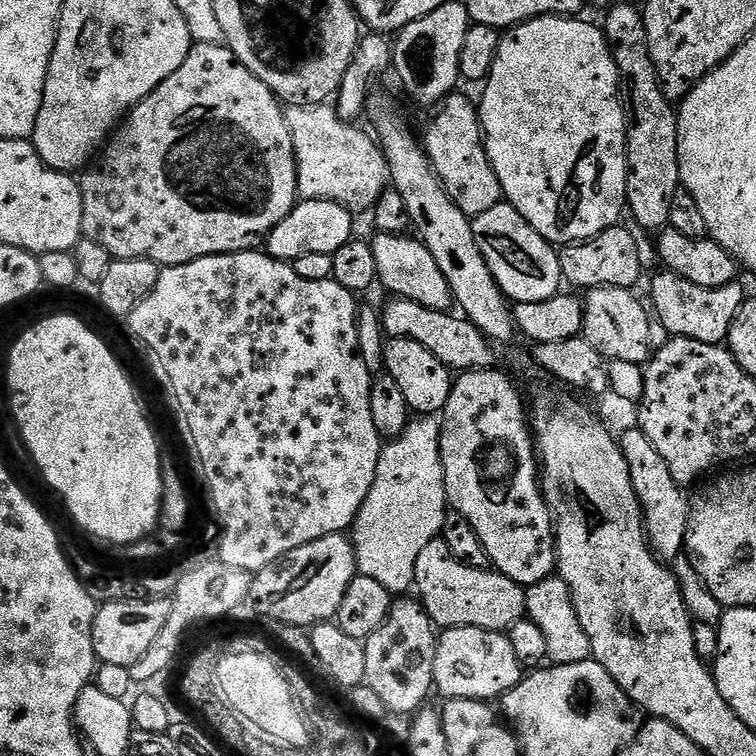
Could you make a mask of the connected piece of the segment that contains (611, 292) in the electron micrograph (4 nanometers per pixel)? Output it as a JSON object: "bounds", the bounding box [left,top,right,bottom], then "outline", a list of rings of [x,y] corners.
{"bounds":[583,288,650,365],"outline":[[[593,288],[583,297],[584,330],[583,338],[611,362],[634,362],[647,365],[650,359],[649,320],[642,310],[640,296],[626,288]]]}

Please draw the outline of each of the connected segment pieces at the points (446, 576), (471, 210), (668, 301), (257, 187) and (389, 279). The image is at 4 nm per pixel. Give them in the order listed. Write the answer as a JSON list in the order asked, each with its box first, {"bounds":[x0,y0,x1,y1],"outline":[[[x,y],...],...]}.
[{"bounds":[415,538,525,632],"outline":[[[442,538],[434,539],[422,554],[418,554],[415,591],[432,623],[441,629],[458,626],[485,628],[491,632],[504,632],[514,622],[525,619],[525,585],[506,578],[502,573],[487,568],[468,568],[454,554]]]},{"bounds":[422,94,502,218],"outline":[[[453,94],[439,105],[436,117],[428,124],[428,133],[422,136],[422,147],[428,154],[436,177],[440,184],[448,191],[448,197],[456,203],[458,210],[462,210],[470,218],[478,214],[486,214],[496,204],[501,203],[502,193],[500,183],[490,166],[490,158],[484,149],[484,134],[480,131],[480,114],[475,103],[472,104],[461,94]]]},{"bounds":[650,270,746,345],"outline":[[[660,270],[653,278],[650,294],[654,298],[658,319],[671,337],[681,336],[694,342],[718,345],[723,345],[727,341],[730,322],[734,322],[734,314],[738,314],[746,298],[746,291],[744,292],[740,282],[717,288],[694,286],[694,282],[686,282],[686,278],[667,270]]]},{"bounds":[78,43,298,268],"outline":[[[193,43],[190,54],[186,54],[186,62],[182,62],[182,66],[178,66],[178,70],[174,70],[174,74],[170,74],[166,82],[159,84],[139,106],[128,113],[105,143],[95,163],[79,177],[78,183],[82,194],[83,239],[98,242],[98,246],[103,246],[113,260],[146,258],[166,268],[182,266],[186,262],[194,262],[207,256],[255,249],[259,245],[256,243],[259,240],[261,243],[270,235],[274,226],[278,226],[278,222],[282,222],[282,218],[286,218],[298,203],[294,138],[290,138],[290,126],[284,117],[281,101],[276,99],[266,82],[250,74],[250,70],[246,70],[246,66],[242,66],[242,62],[238,62],[236,55],[224,44]]]},{"bounds":[370,232,453,312],"outline":[[[385,232],[373,237],[370,243],[374,250],[374,262],[378,262],[379,287],[389,288],[393,297],[418,302],[430,310],[446,312],[453,307],[450,286],[442,270],[438,270],[438,262],[434,262],[434,254],[426,250],[426,246],[420,239],[408,234],[395,236]]]}]

